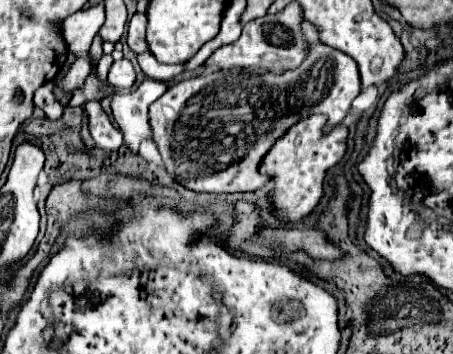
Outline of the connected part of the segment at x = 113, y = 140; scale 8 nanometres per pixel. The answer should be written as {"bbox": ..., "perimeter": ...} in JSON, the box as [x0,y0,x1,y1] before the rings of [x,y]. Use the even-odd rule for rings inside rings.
{"bbox":[86,102,124,150],"perimeter":[[[88,102],[86,104],[86,114],[88,114],[88,130],[90,136],[94,138],[96,146],[104,150],[118,150],[124,142],[124,136],[118,128],[112,126],[108,114],[102,110],[100,102]]]}

